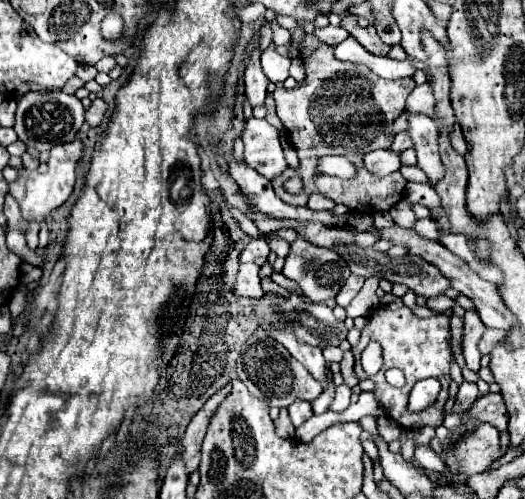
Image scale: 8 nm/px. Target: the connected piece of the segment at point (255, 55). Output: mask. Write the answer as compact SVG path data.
M254 49L250 55L250 63L244 71L244 85L246 85L246 99L250 101L252 107L260 107L264 105L266 99L266 85L270 81L266 79L266 75L260 69L260 49Z

